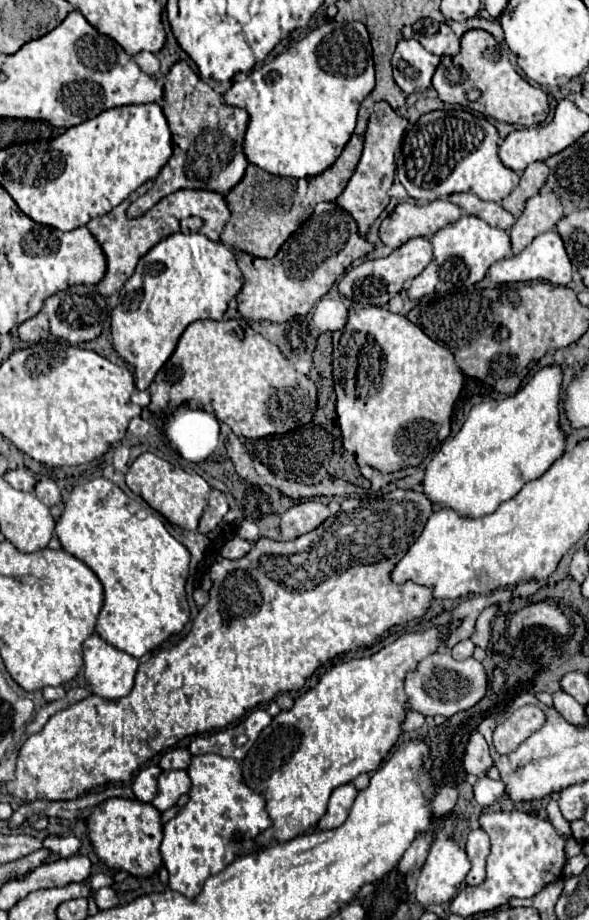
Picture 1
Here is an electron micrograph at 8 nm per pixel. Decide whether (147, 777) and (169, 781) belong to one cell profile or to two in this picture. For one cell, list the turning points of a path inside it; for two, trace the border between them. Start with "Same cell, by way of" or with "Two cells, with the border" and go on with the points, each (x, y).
Two cells, with the border (152, 803), (152, 800), (154, 800), (154, 798), (156, 797), (158, 791), (158, 780), (159, 777), (162, 775), (163, 771)

